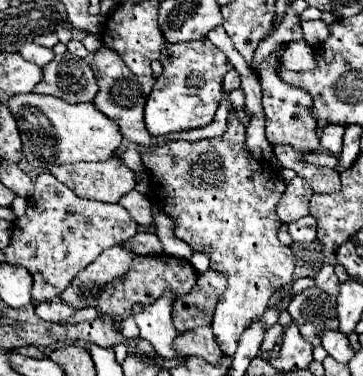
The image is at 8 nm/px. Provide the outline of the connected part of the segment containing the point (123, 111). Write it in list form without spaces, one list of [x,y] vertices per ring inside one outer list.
[[[102,46],[98,52],[94,52],[94,60],[92,60],[90,68],[96,76],[98,86],[100,86],[100,92],[94,98],[94,106],[98,110],[102,110],[104,116],[112,118],[120,126],[122,136],[126,140],[132,140],[132,142],[138,142],[138,144],[150,144],[152,136],[148,134],[148,130],[144,126],[144,102],[146,102],[146,98],[152,90],[154,76],[132,74],[126,68],[126,64],[122,62],[122,58],[118,56],[118,52],[114,52],[112,48],[106,48],[106,46]]]

